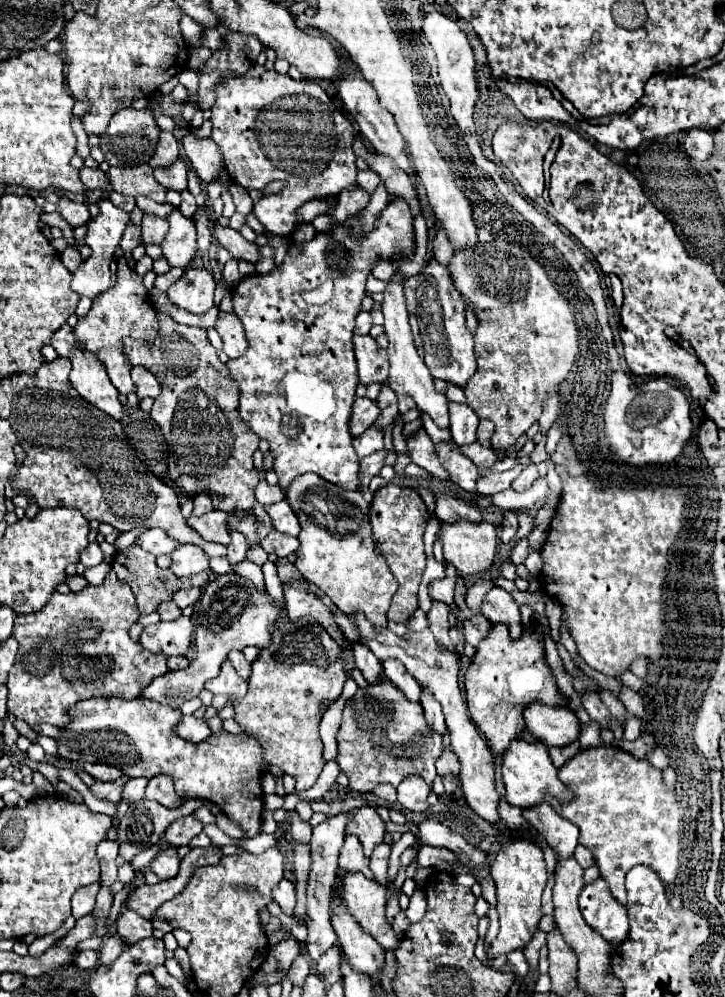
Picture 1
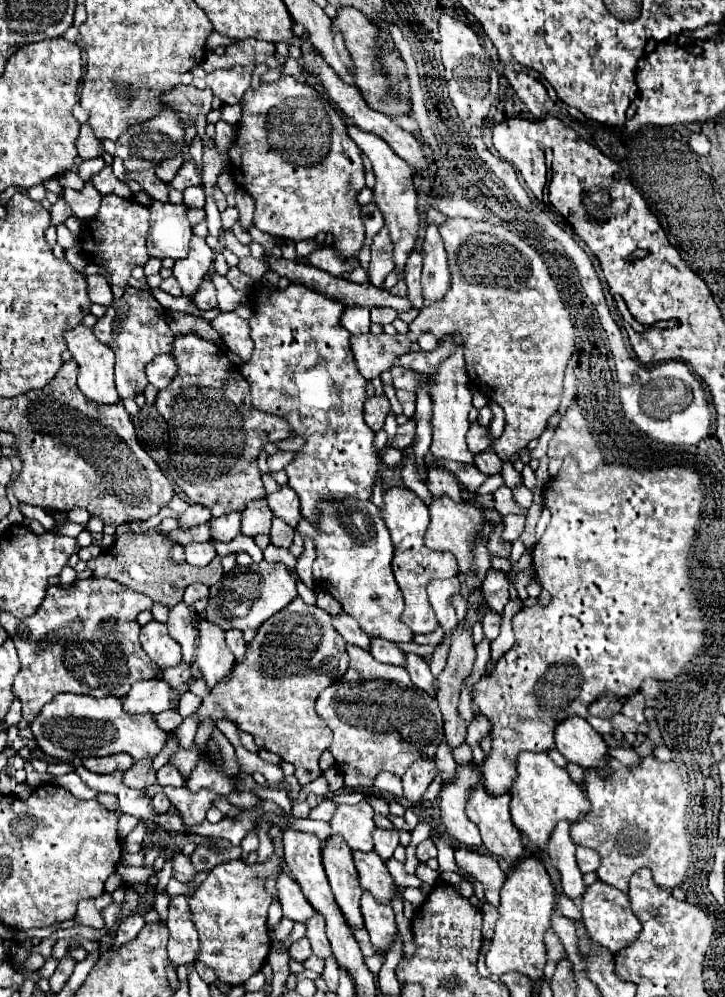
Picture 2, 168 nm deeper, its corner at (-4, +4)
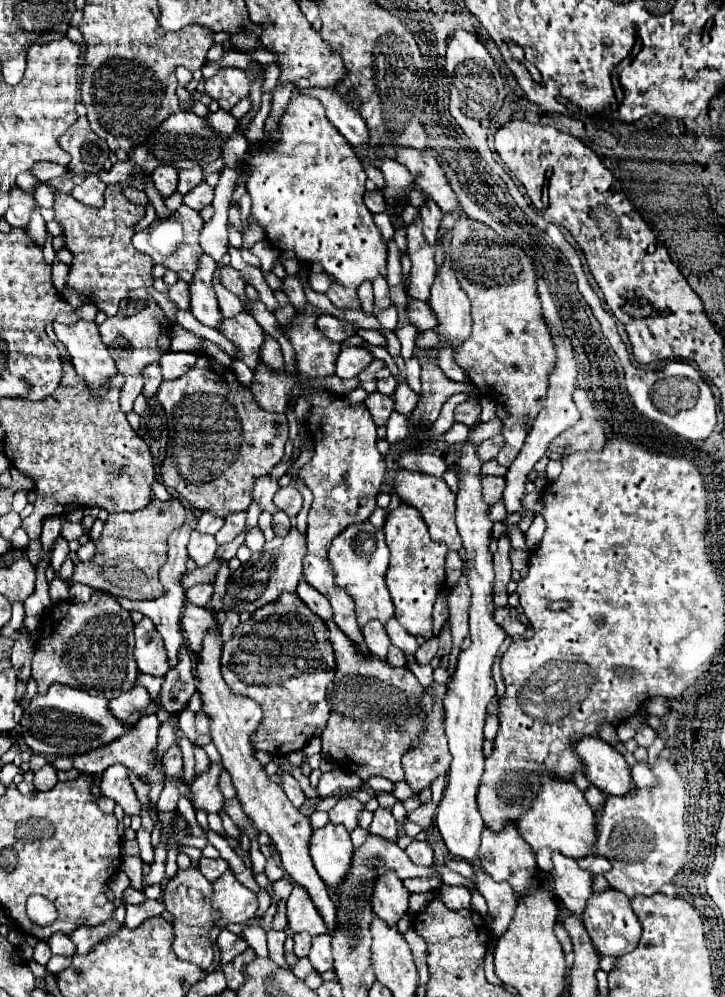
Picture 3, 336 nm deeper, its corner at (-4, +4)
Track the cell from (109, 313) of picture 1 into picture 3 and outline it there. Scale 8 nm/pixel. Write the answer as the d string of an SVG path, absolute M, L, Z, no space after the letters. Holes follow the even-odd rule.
M140 288L138 298L126 300L114 318L106 318L106 322L100 324L100 336L108 346L118 372L122 372L126 378L126 384L120 392L120 408L124 414L130 414L136 396L142 394L142 370L170 348L170 328L166 316L162 314L162 308L156 304L156 300L148 294L148 290L144 292L144 288Z

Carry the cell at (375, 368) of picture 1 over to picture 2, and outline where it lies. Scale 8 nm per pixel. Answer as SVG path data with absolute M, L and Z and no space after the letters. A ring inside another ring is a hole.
M448 218L444 238L474 244L474 258L448 258L452 286L446 302L430 306L430 310L422 308L406 334L354 334L350 338L352 352L360 374L374 380L390 370L396 358L410 352L420 334L458 334L464 344L470 382L506 414L504 434L494 444L494 452L504 460L528 446L532 438L538 438L546 430L550 416L556 414L568 360L578 352L576 328L548 264L520 232L510 226Z

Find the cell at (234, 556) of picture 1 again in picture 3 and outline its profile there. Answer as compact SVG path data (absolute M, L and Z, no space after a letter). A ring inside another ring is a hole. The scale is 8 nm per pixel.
M268 474L260 476L254 486L254 502L258 502L262 506L262 510L266 510L266 512L276 512L278 508L274 506L272 498L278 490L280 490L278 480L272 480Z

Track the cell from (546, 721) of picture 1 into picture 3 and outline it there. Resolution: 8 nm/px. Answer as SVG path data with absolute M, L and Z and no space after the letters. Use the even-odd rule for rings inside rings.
M582 738L576 746L582 762L584 762L584 774L586 778L606 796L630 796L636 788L632 774L630 774L630 766L626 764L624 756L614 750L610 744L606 744L600 738Z

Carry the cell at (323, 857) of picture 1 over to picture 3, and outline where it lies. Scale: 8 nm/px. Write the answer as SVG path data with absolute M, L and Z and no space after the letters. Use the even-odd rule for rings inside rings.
M328 934L312 938L312 948L310 948L308 958L316 972L332 970L332 954L330 954L330 936Z

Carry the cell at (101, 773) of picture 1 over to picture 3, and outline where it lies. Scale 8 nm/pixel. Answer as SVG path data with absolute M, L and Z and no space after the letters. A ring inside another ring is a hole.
M146 716L142 718L134 730L126 730L126 734L122 734L120 738L116 738L114 742L106 744L106 746L100 746L98 750L90 750L86 754L80 754L80 756L74 756L72 758L72 764L76 770L80 772L90 772L90 774L102 774L108 766L120 762L124 764L126 768L134 768L140 776L146 776L152 768L154 768L154 760L156 760L156 740L158 740L158 718L156 716Z

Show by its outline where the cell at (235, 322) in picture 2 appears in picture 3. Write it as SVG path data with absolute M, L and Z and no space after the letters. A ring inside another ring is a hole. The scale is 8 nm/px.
M242 312L234 318L228 318L226 322L222 322L220 332L236 346L240 360L254 370L258 366L260 348L264 344L264 330L254 320L254 316L248 312Z

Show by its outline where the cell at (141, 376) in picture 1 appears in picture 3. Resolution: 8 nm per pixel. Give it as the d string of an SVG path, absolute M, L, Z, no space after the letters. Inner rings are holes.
M166 352L160 358L164 380L176 380L196 364L194 352Z

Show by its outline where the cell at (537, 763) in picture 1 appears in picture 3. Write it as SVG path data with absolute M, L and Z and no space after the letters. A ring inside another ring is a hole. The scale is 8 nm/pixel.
M542 774L542 790L532 802L532 808L518 820L518 832L536 856L538 868L546 874L554 872L552 854L560 852L568 858L584 858L596 842L596 814L584 798L584 792L574 782L558 782L550 774Z

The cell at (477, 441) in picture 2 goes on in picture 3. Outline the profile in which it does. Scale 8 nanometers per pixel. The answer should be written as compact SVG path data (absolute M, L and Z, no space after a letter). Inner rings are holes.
M498 434L490 440L484 440L480 446L478 446L478 456L482 458L482 462L488 462L488 460L494 460L500 452L500 448L504 446L504 438Z

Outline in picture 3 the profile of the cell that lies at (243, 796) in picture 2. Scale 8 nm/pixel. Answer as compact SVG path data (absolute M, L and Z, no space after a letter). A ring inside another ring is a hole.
M212 762L210 768L202 774L196 776L194 784L190 786L192 792L192 802L202 808L206 814L208 812L218 812L222 810L224 804L224 796L218 788L218 780L220 780L220 772L222 772L222 764Z

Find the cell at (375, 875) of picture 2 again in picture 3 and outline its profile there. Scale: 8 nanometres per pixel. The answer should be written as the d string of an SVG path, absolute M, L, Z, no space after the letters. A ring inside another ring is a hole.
M386 874L386 878L378 878L378 886L374 886L374 914L388 926L396 926L408 912L408 898L410 892L404 888L402 880L398 880L396 874Z

